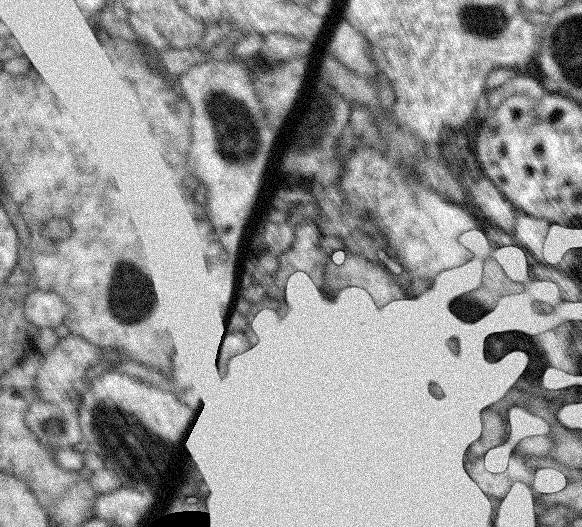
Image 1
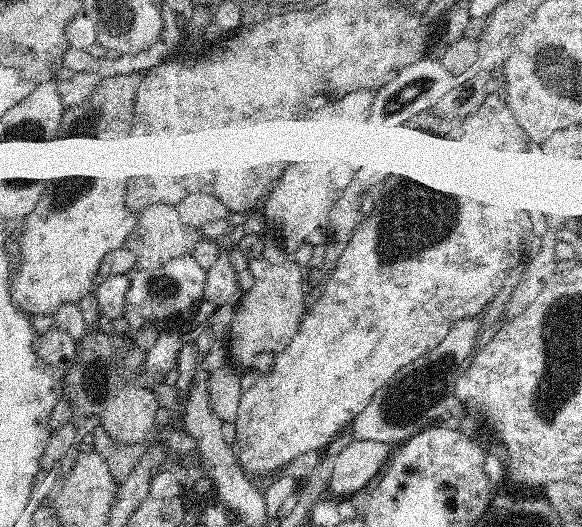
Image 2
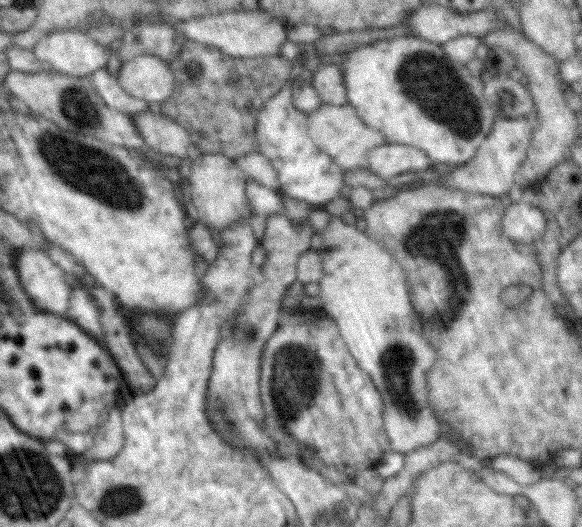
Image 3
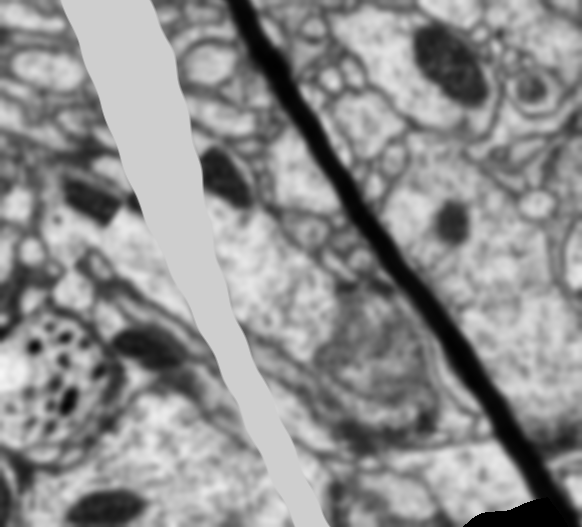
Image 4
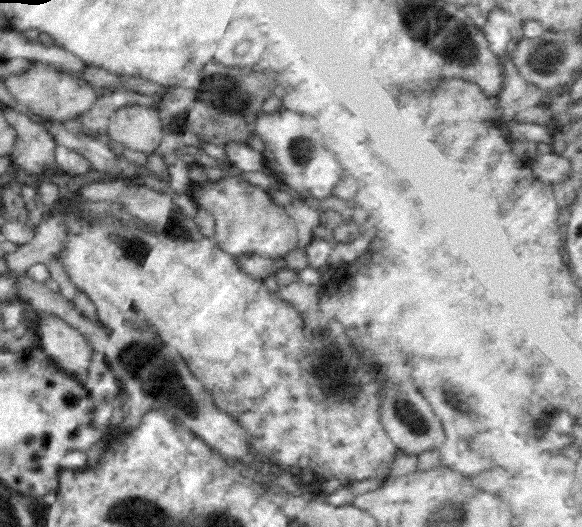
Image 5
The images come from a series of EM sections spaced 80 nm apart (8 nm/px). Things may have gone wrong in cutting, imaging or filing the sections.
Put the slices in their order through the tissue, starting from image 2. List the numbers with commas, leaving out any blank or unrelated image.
2, 5, 4, 1, 3

